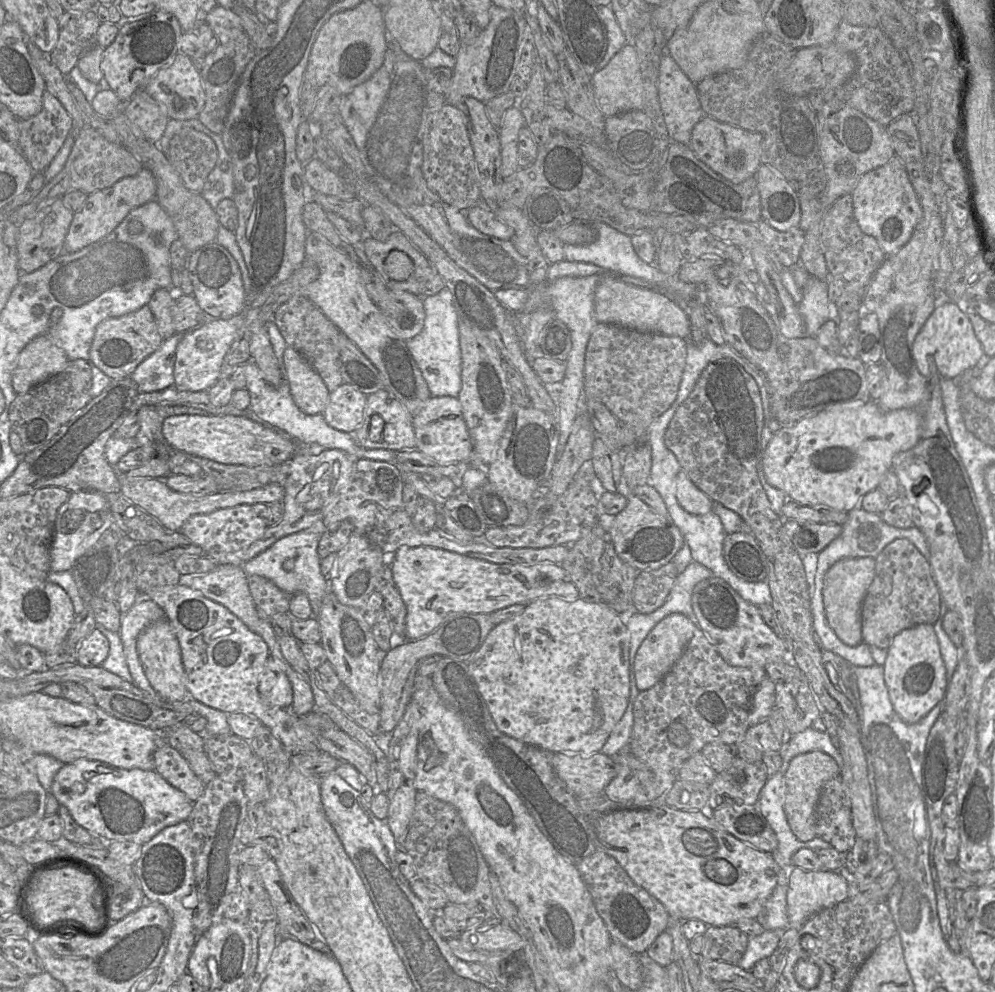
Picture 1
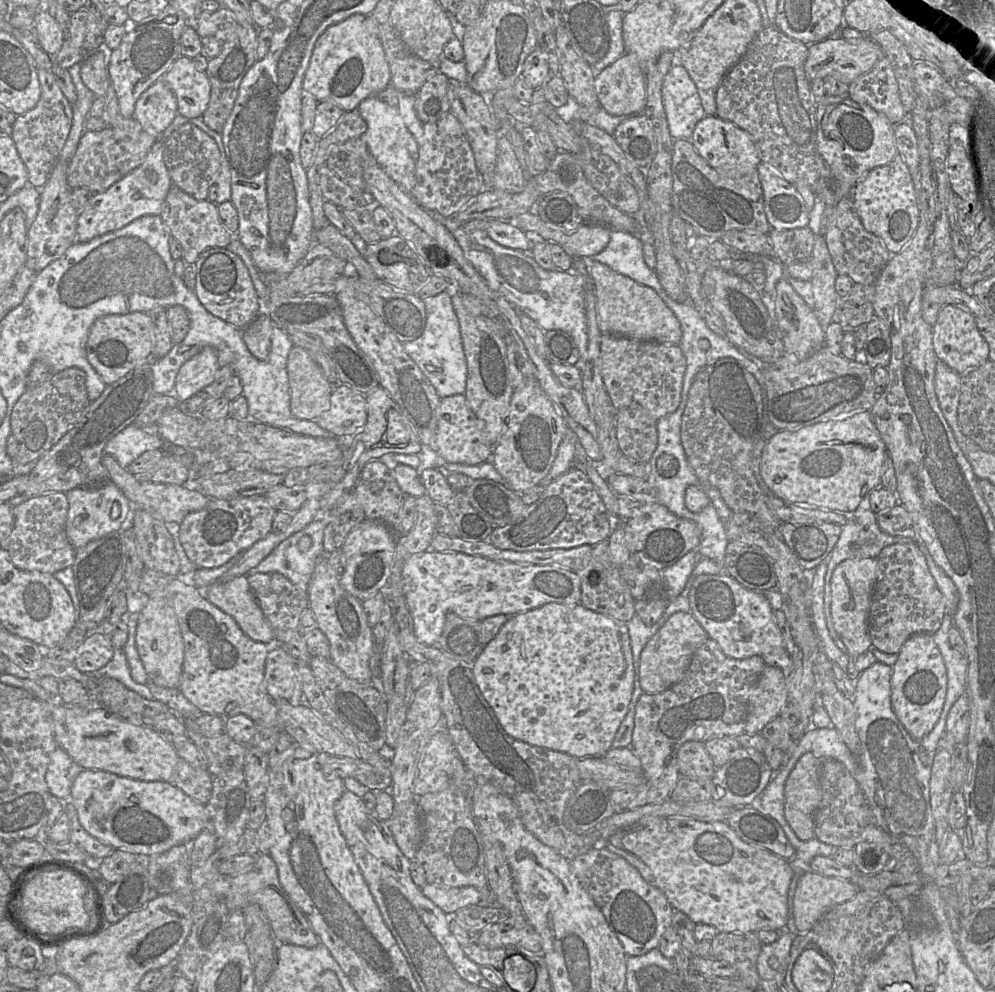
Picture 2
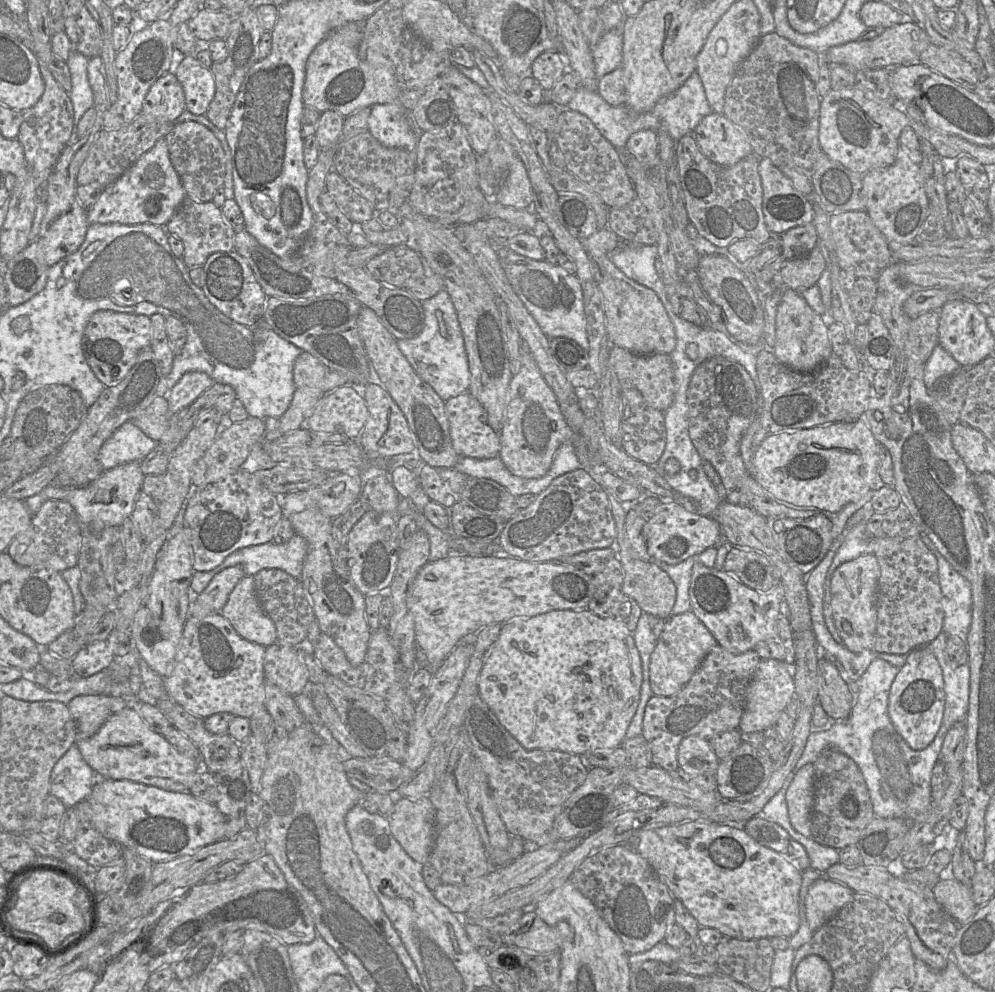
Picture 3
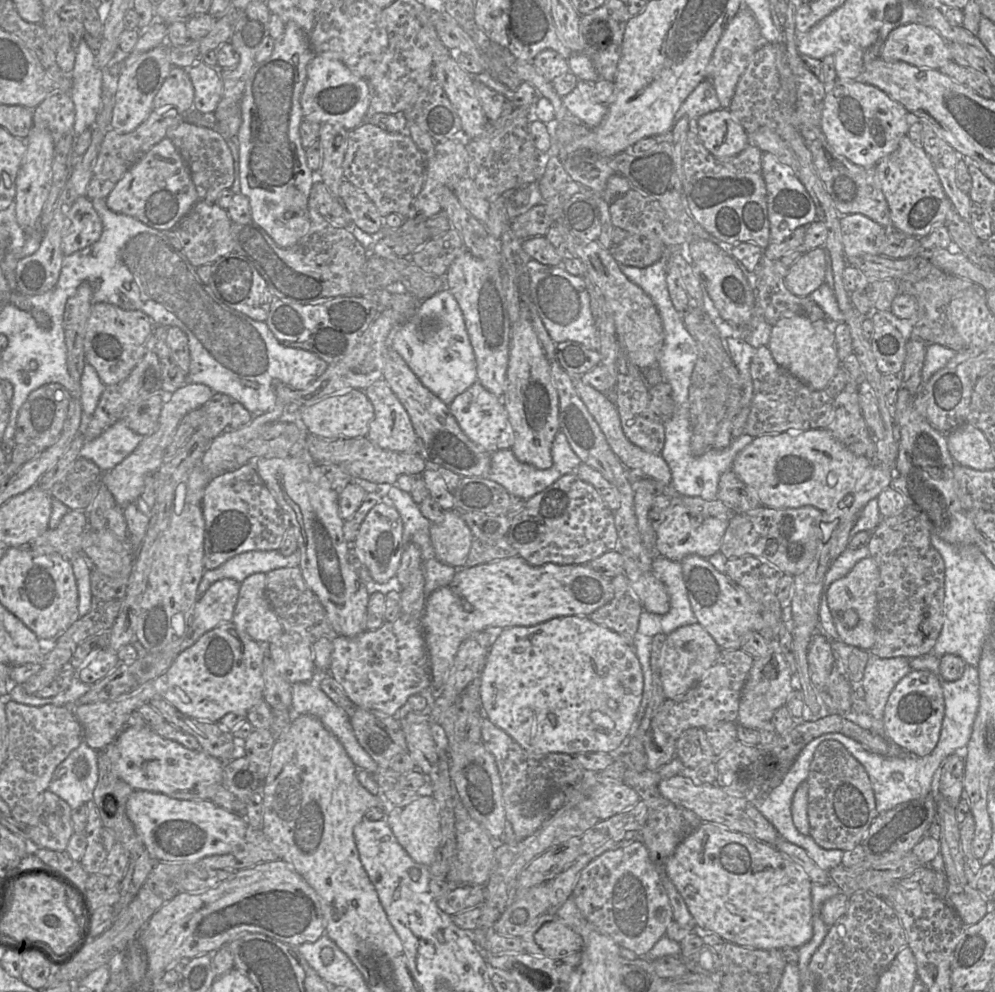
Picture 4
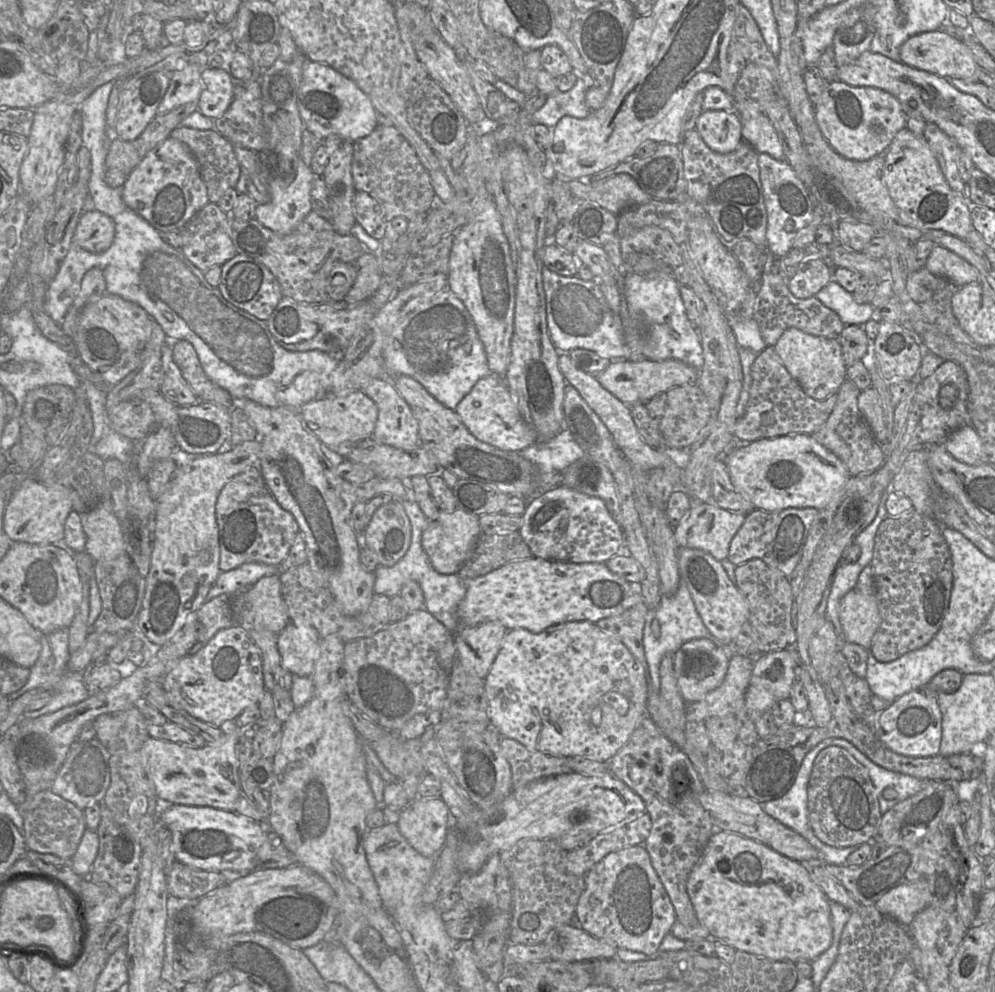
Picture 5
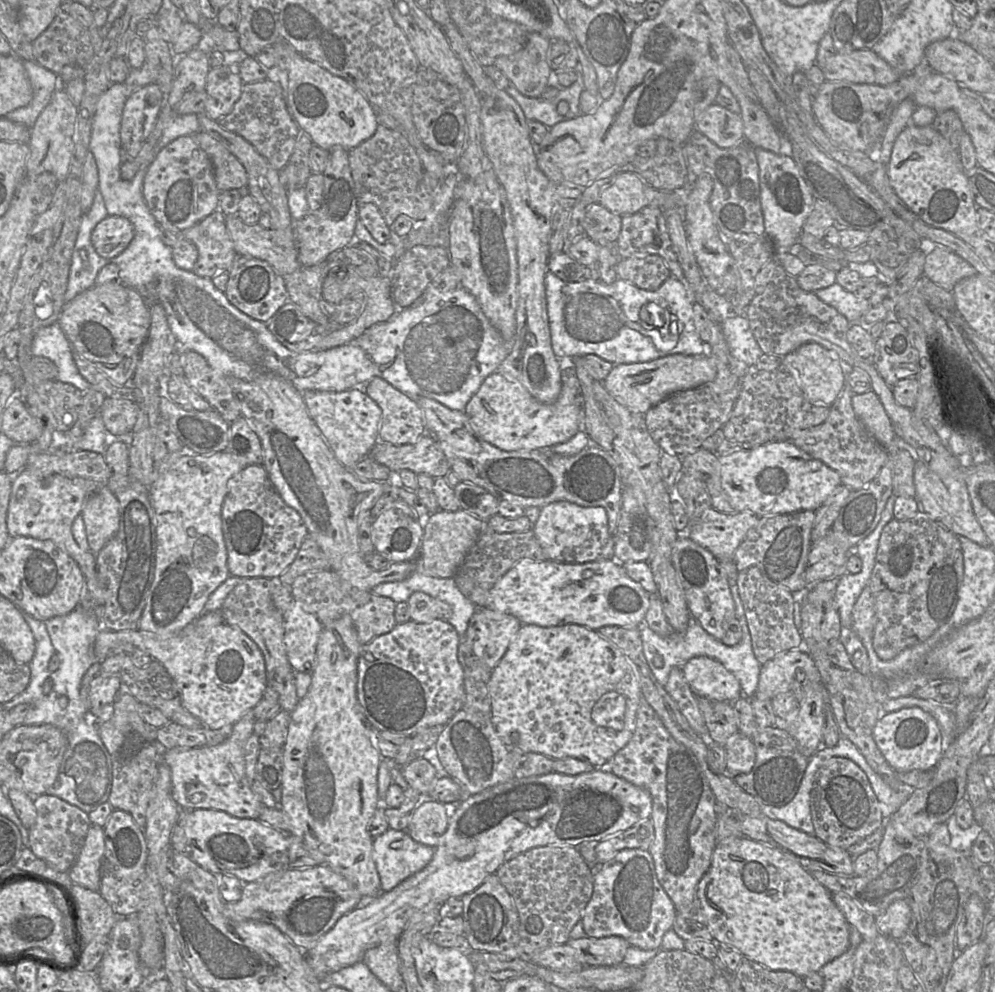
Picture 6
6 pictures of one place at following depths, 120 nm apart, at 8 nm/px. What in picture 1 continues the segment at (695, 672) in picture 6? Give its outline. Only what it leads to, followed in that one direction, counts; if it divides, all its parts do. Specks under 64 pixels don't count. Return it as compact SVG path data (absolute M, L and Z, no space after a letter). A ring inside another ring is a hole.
M680 613L668 615L655 625L641 643L634 660L635 681L640 692L653 687L670 671L697 629L695 620Z

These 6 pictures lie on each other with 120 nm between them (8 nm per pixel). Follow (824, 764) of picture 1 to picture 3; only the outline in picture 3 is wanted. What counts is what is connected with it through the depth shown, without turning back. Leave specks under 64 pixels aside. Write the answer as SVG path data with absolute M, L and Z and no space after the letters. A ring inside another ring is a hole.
M805 764L790 783L785 799L790 823L795 831L811 837L810 811L814 798L814 767Z

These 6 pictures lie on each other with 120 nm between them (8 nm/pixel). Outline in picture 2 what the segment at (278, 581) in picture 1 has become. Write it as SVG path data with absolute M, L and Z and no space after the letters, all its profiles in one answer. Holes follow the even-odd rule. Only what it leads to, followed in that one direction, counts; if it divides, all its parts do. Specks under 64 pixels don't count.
M317 518L304 529L282 541L249 574L278 572L288 578L299 590L308 593L308 586L316 563L322 555L325 518ZM303 536L311 538L311 546L306 552L298 548Z

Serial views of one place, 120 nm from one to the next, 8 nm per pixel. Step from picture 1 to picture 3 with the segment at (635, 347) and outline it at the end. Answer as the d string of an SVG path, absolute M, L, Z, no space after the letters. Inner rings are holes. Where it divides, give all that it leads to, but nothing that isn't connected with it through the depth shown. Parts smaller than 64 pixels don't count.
M611 346L609 361L621 385L622 382L631 382L651 407L664 412L672 404L675 395L674 366L668 354L637 355L624 348Z

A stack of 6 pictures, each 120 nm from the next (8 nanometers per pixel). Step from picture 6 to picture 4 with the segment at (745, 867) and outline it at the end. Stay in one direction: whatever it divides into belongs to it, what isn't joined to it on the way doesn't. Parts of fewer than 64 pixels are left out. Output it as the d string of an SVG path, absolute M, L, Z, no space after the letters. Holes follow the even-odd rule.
M702 822L666 860L664 869L702 933L714 933L726 942L759 950L798 949L813 937L812 882L799 865L772 845Z

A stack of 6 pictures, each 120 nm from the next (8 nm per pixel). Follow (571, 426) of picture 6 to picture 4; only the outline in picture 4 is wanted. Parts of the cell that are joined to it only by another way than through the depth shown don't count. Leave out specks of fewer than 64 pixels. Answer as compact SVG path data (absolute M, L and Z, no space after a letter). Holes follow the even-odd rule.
M479 382L459 394L448 406L464 434L485 451L492 454L512 447L514 436L502 399L487 391Z

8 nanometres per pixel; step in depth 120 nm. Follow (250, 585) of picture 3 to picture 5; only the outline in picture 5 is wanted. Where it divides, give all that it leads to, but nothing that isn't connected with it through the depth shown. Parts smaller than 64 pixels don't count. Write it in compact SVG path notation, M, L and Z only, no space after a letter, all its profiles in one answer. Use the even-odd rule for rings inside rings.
M278 575L264 576L248 588L247 601L253 626L278 635L289 624L289 612Z

